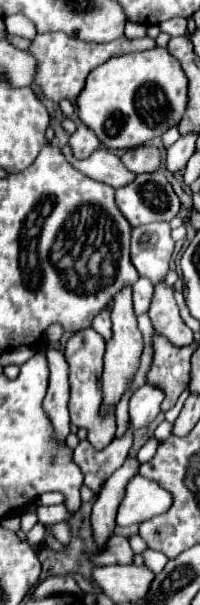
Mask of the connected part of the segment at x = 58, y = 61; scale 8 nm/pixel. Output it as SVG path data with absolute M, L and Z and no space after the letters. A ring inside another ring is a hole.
M37 34L31 40L29 52L37 60L35 84L39 86L41 94L55 104L59 104L61 100L69 100L77 108L77 96L83 90L85 78L93 68L101 66L111 56L119 56L119 54L127 54L127 52L143 52L143 50L151 50L151 48L155 48L155 40L149 36L137 38L137 40L121 38L121 40L113 40L109 44L87 44L87 42L69 38L65 34Z

